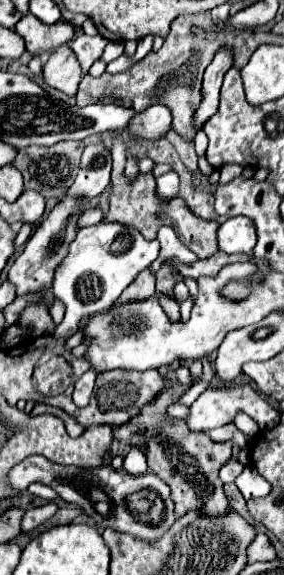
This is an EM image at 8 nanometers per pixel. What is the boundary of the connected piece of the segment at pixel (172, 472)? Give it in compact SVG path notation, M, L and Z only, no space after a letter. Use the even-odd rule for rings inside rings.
M175 382L161 394L157 394L157 398L149 400L133 420L123 424L121 428L113 428L111 450L107 450L103 460L111 456L125 458L125 452L129 452L133 446L143 446L151 472L163 478L163 482L171 488L177 516L183 516L189 510L219 516L231 508L223 492L223 482L219 478L221 466L231 458L231 442L213 442L203 432L191 432L183 420L169 418L167 408L175 404L183 394L185 388L181 386L181 382Z

